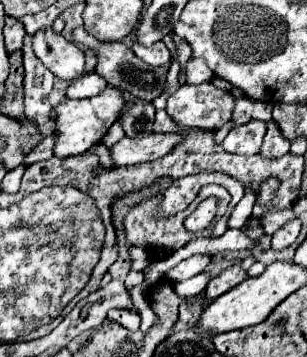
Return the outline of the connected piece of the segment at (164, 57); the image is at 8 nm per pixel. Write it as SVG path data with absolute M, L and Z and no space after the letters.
M157 41L157 43L151 45L151 47L143 47L143 45L135 43L135 45L133 45L133 53L139 55L147 65L155 65L155 67L165 65L165 63L169 61L169 49L165 47L163 41Z

